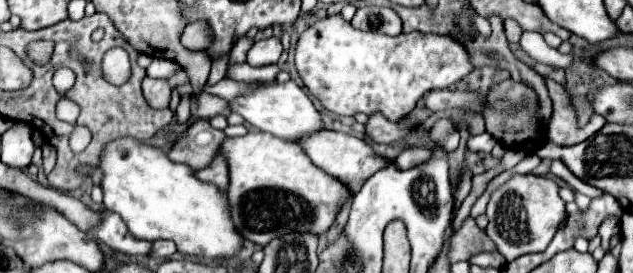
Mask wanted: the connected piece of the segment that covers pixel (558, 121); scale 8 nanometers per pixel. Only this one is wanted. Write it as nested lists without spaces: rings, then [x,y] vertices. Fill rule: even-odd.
[[[544,77],[544,81],[548,87],[548,95],[552,99],[552,115],[548,119],[548,139],[552,143],[562,145],[562,147],[582,143],[605,125],[604,117],[594,113],[586,126],[578,127],[578,115],[566,89],[554,79]]]

